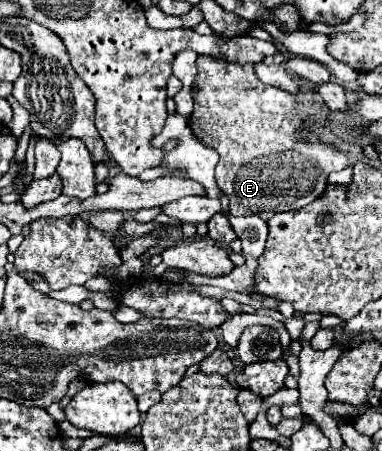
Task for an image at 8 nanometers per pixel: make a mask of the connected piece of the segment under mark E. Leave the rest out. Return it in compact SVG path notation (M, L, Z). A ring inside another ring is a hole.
M199 56L197 70L199 74L193 86L197 86L199 92L193 94L195 106L189 116L189 126L201 142L213 146L221 156L215 168L215 178L217 186L229 198L229 210L233 216L259 216L269 220L275 212L299 210L313 202L319 196L319 190L327 186L329 172L347 166L347 160L339 150L319 142L319 138L307 130L301 116L295 112L295 98L281 88L259 82L253 64L239 66L225 60L213 60L211 56Z

